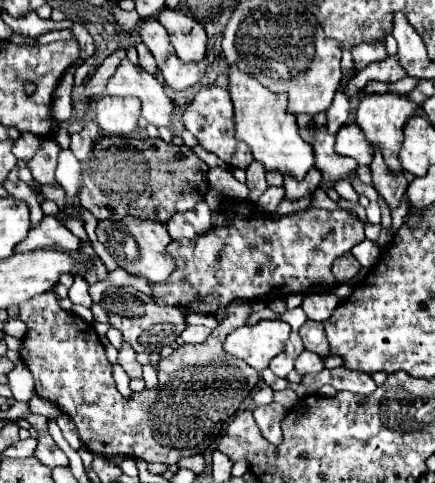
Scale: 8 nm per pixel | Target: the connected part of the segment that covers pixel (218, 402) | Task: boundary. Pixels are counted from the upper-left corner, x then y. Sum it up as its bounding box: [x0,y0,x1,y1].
[19,289,259,465]

